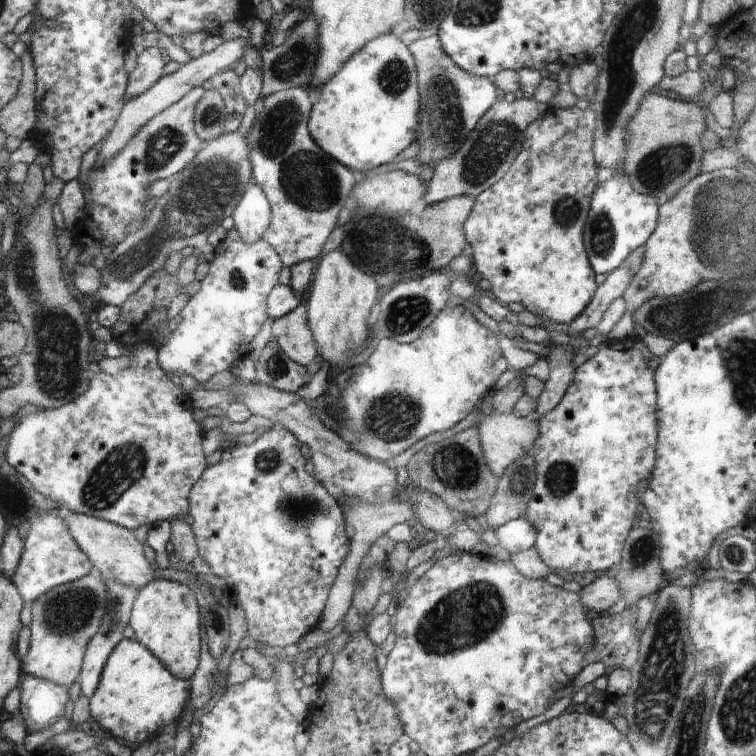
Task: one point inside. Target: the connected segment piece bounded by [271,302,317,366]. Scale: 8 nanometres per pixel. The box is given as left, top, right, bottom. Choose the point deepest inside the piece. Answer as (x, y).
(292, 332)

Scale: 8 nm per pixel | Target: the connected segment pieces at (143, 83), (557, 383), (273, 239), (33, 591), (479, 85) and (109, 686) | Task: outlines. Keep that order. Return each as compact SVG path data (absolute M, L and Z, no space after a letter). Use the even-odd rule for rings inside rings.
M147 47L138 55L137 66L130 73L129 88L126 91L126 100L134 98L142 92L146 92L150 87L162 78L162 70L164 70L164 58L160 56L158 47Z
M551 344L551 352L545 357L551 370L550 379L545 382L542 394L537 399L536 411L540 416L554 410L572 384L575 371L570 362L573 358L566 348Z
M307 88L272 92L264 97L262 112L246 134L252 149L255 184L263 188L272 206L272 223L265 239L280 254L282 264L289 267L296 262L314 262L320 256L328 234L336 226L338 212L356 184L348 167L334 160L313 139L309 131L312 108L313 99Z
M58 511L38 512L32 514L32 526L25 539L25 550L22 562L14 574L14 582L21 589L28 606L33 607L42 596L85 576L96 572L93 560L82 550L77 538L70 530L66 518L58 516Z
M426 36L408 46L418 68L418 92L420 92L420 124L418 124L418 144L420 162L428 166L438 166L444 156L450 154L446 148L434 146L460 146L470 130L484 118L486 111L497 102L496 88L488 77L481 77L462 69L442 48L439 38ZM424 102L424 114L422 114Z
M123 638L105 664L101 687L91 698L91 711L102 730L109 734L108 738L114 738L127 745L131 742L136 744L136 742L152 740L161 728L172 723L177 724L179 720L182 720L185 708L191 707L191 696L191 679L184 680L175 677L145 645Z

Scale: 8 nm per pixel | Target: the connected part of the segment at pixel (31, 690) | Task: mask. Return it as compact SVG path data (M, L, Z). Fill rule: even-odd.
M30 674L24 675L20 687L23 690L21 711L28 726L38 728L31 732L56 724L66 714L70 702L69 687Z

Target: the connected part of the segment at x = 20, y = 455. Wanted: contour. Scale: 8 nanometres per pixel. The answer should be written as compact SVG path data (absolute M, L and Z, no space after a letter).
M144 342L138 348L134 348L132 350L132 366L126 368L124 372L118 372L114 376L110 376L102 370L96 373L90 390L84 396L80 396L76 402L66 404L62 408L32 408L19 416L18 426L14 428L10 446L8 446L8 460L16 470L20 470L33 483L38 492L52 498L58 504L58 509L68 508L78 514L97 516L124 528L136 530L139 526L144 525L152 527L156 522L166 522L167 520L171 523L188 506L188 492L206 468L206 458L202 454L202 438L204 436L202 436L202 428L194 422L192 400L184 396L183 390L180 390L176 384L172 384L170 378L164 374L161 362L158 362L158 356L156 356L156 347L152 343Z

